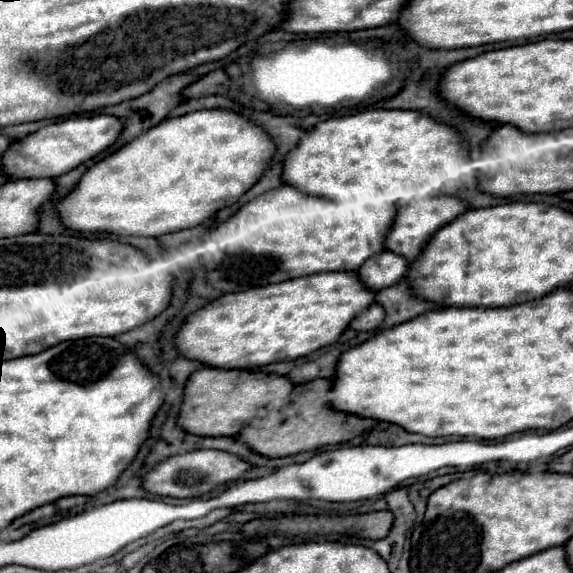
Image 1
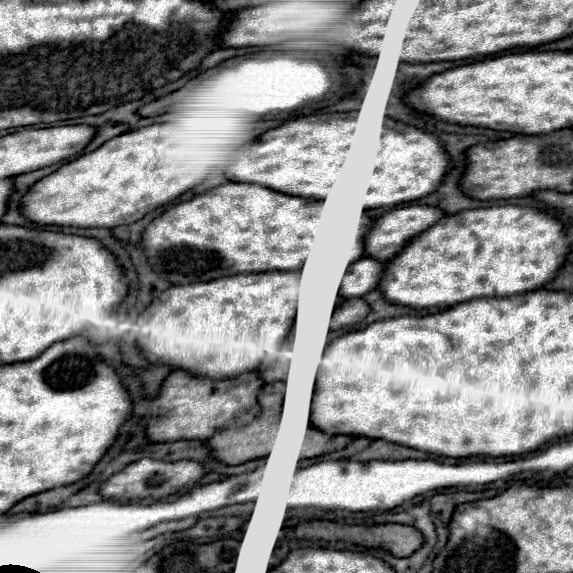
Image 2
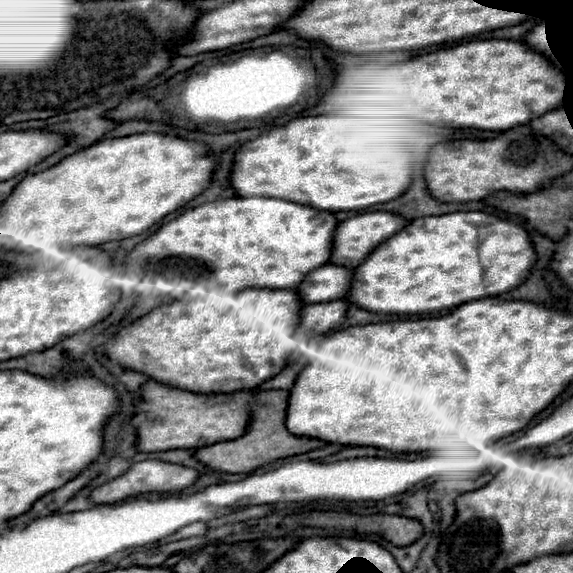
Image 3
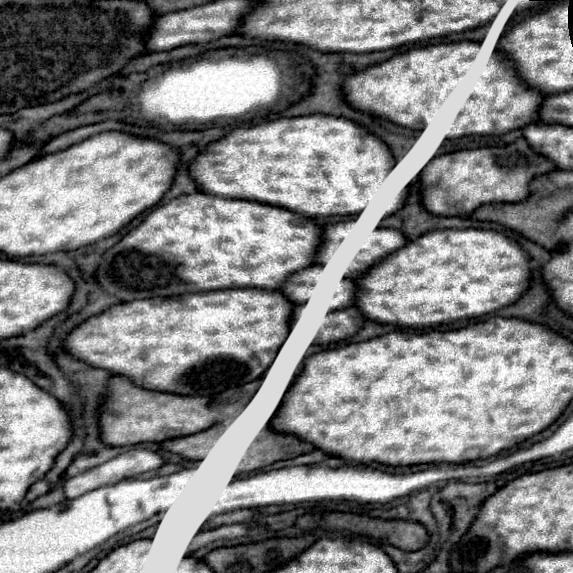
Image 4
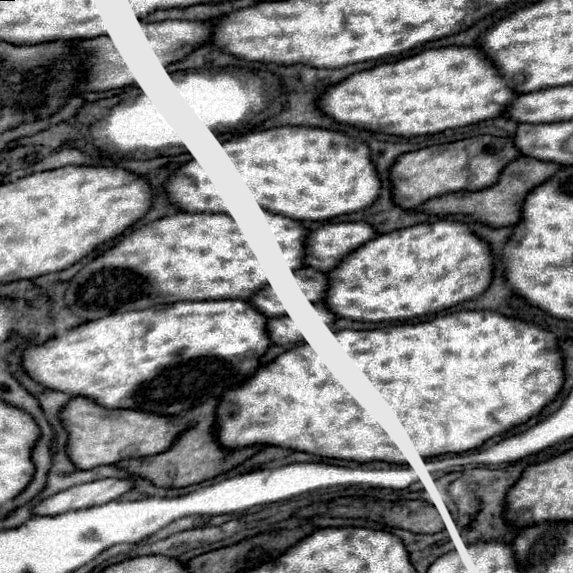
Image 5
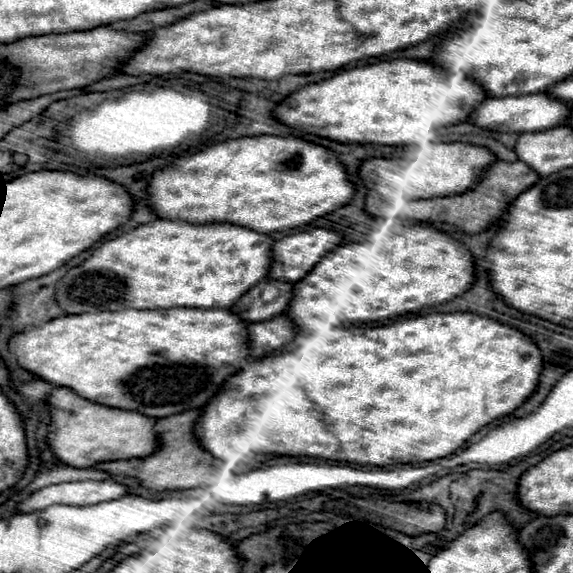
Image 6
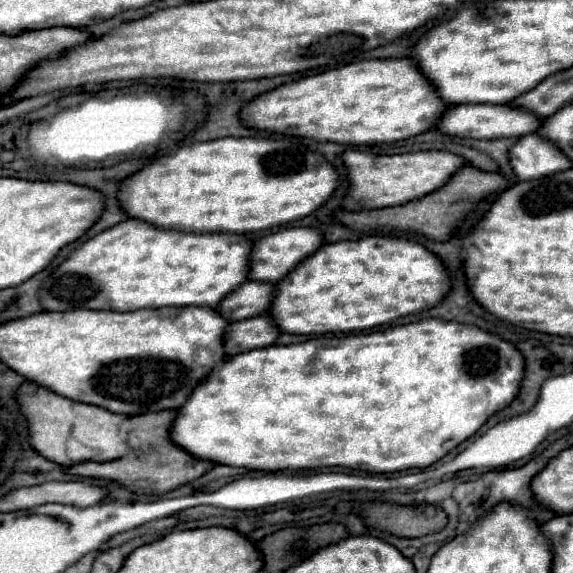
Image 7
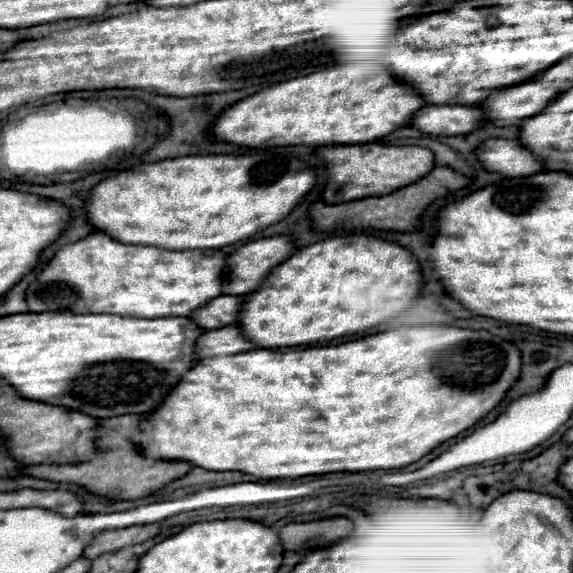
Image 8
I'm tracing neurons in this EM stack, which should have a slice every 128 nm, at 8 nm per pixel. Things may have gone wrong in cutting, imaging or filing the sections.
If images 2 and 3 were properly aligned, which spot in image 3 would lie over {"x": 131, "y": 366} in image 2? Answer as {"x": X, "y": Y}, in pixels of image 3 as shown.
{"x": 136, "y": 369}

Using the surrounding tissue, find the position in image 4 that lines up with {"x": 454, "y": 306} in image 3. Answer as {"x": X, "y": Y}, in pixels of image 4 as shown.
{"x": 476, "y": 318}

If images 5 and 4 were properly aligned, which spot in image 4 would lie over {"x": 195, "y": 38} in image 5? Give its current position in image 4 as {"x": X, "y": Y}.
{"x": 181, "y": 27}

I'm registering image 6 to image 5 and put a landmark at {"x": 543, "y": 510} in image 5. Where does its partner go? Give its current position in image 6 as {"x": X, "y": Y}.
{"x": 532, "y": 511}

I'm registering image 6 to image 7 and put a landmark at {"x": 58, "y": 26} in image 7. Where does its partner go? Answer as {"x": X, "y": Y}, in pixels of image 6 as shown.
{"x": 55, "y": 30}

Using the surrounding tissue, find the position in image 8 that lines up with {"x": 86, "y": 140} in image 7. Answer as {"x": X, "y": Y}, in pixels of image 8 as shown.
{"x": 80, "y": 143}

